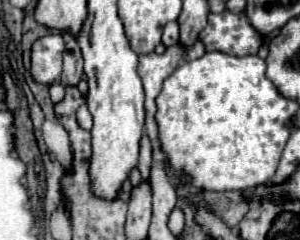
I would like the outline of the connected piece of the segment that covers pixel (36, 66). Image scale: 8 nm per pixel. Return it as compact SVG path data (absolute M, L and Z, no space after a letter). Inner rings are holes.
M59 32L47 34L33 42L31 48L31 74L39 84L53 84L63 66L65 40Z

